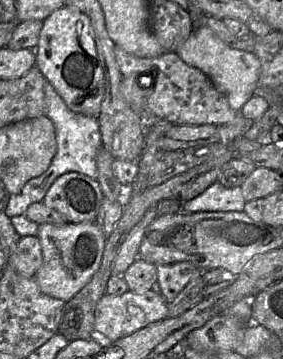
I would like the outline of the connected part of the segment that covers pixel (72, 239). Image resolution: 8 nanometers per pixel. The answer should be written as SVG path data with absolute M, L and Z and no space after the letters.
M68 222L62 225L38 225L37 238L42 249L42 265L35 280L44 294L67 302L100 269L108 237L97 222Z

